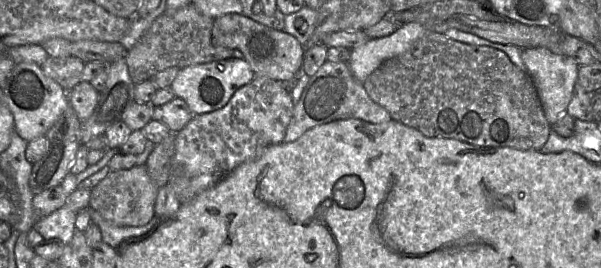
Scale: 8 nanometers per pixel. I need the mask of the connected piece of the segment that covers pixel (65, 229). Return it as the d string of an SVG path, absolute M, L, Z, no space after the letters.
M63 206L49 215L39 218L33 227L45 240L58 239L68 245L76 231L75 218L76 214Z

